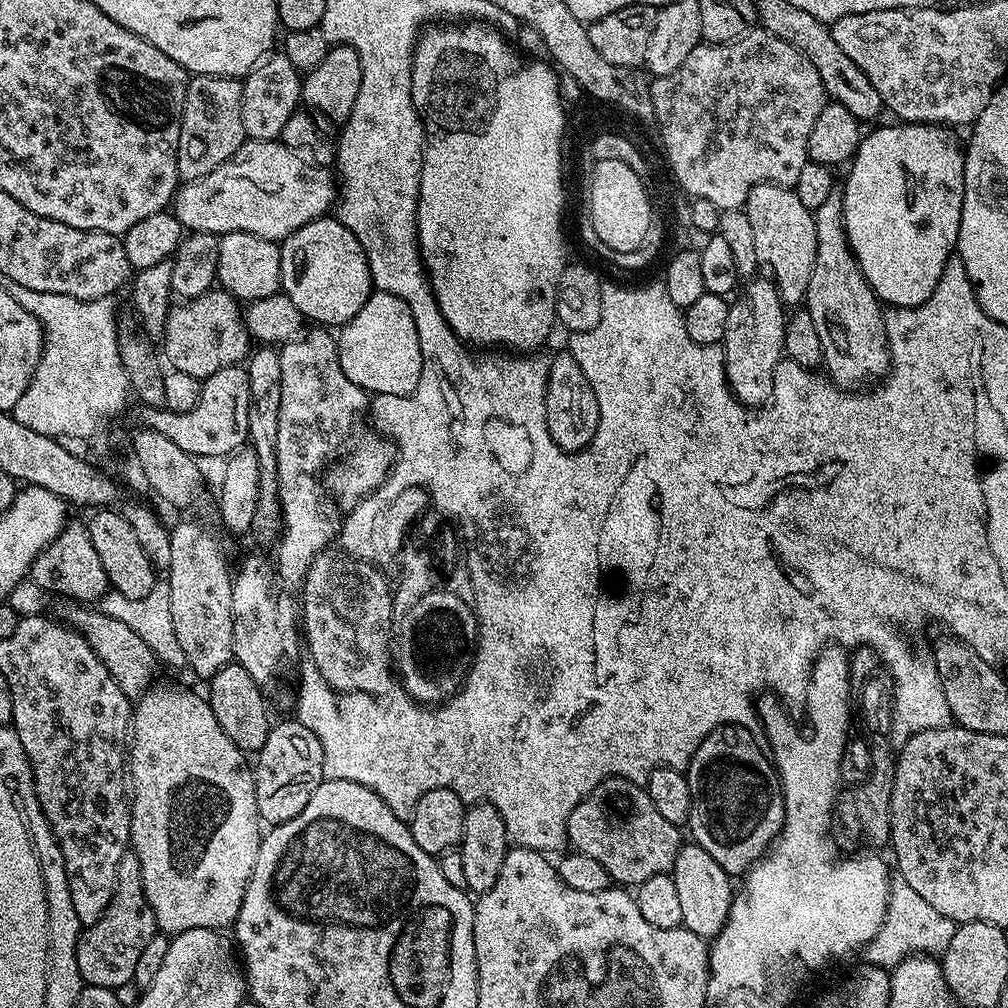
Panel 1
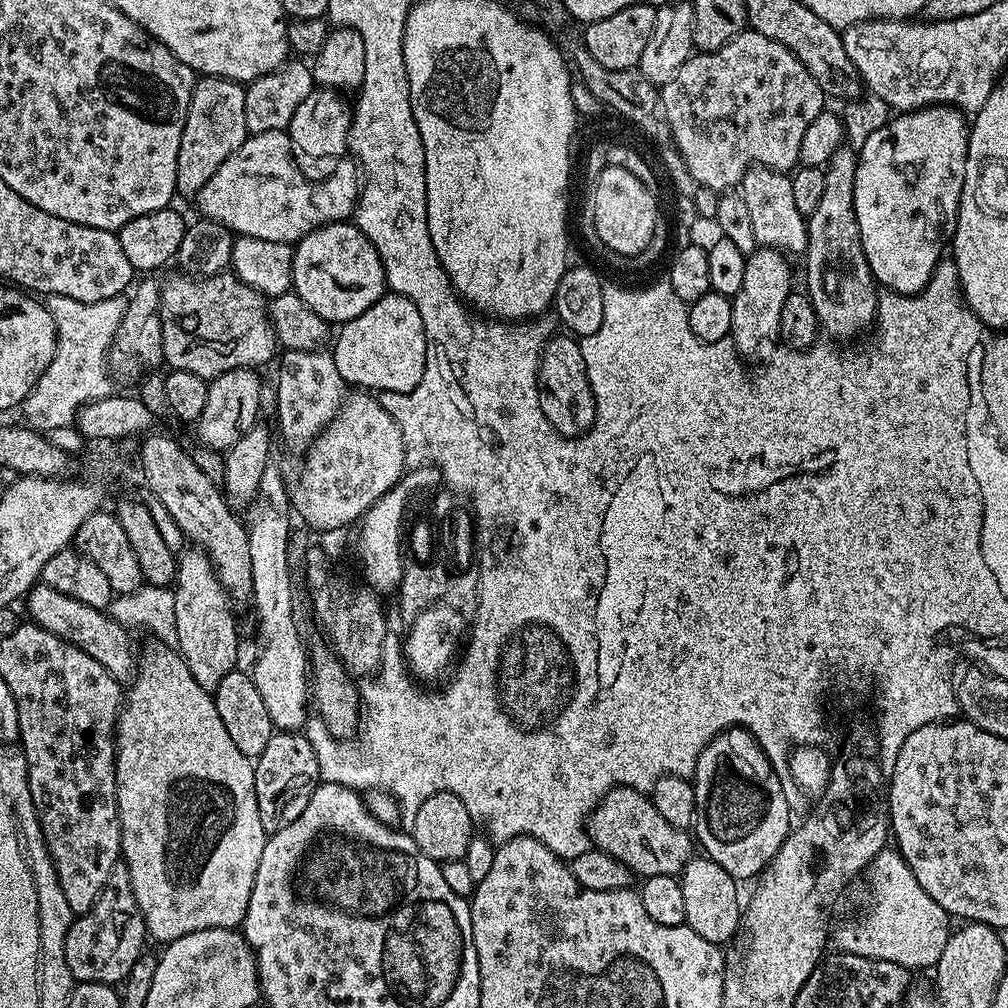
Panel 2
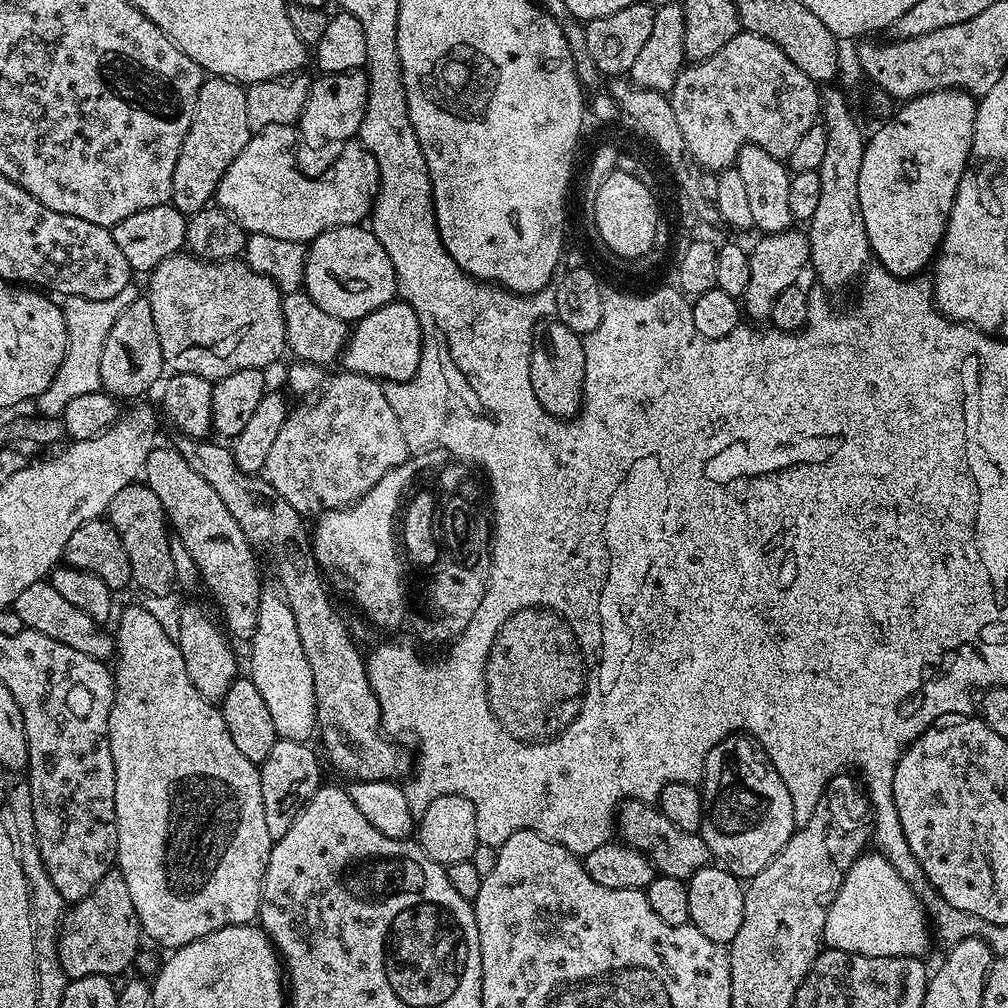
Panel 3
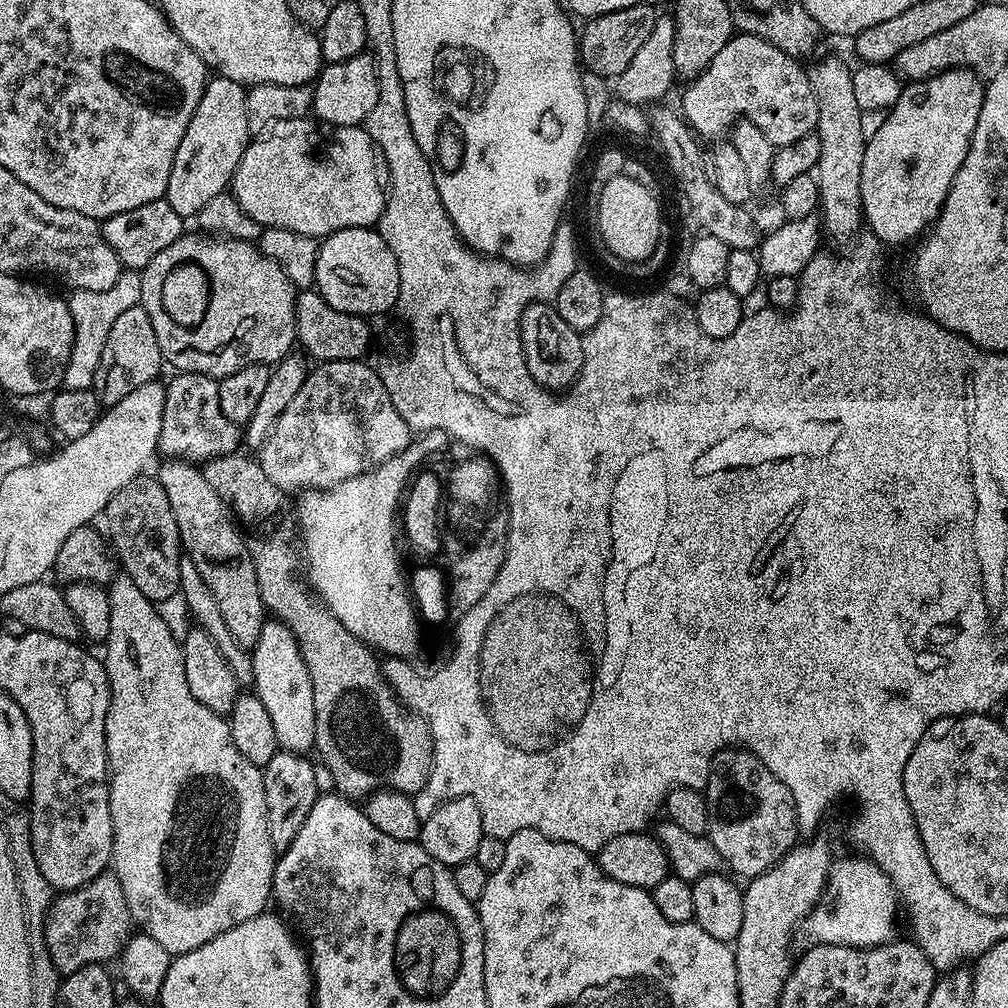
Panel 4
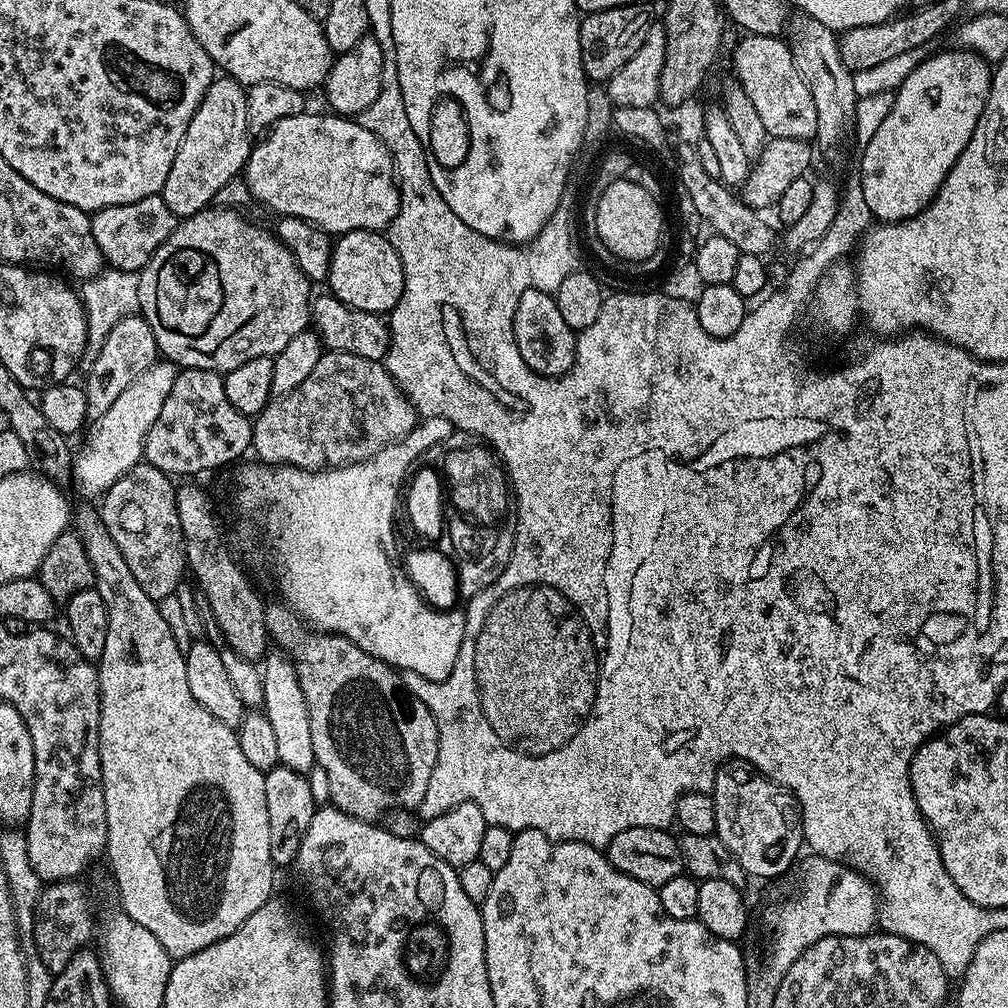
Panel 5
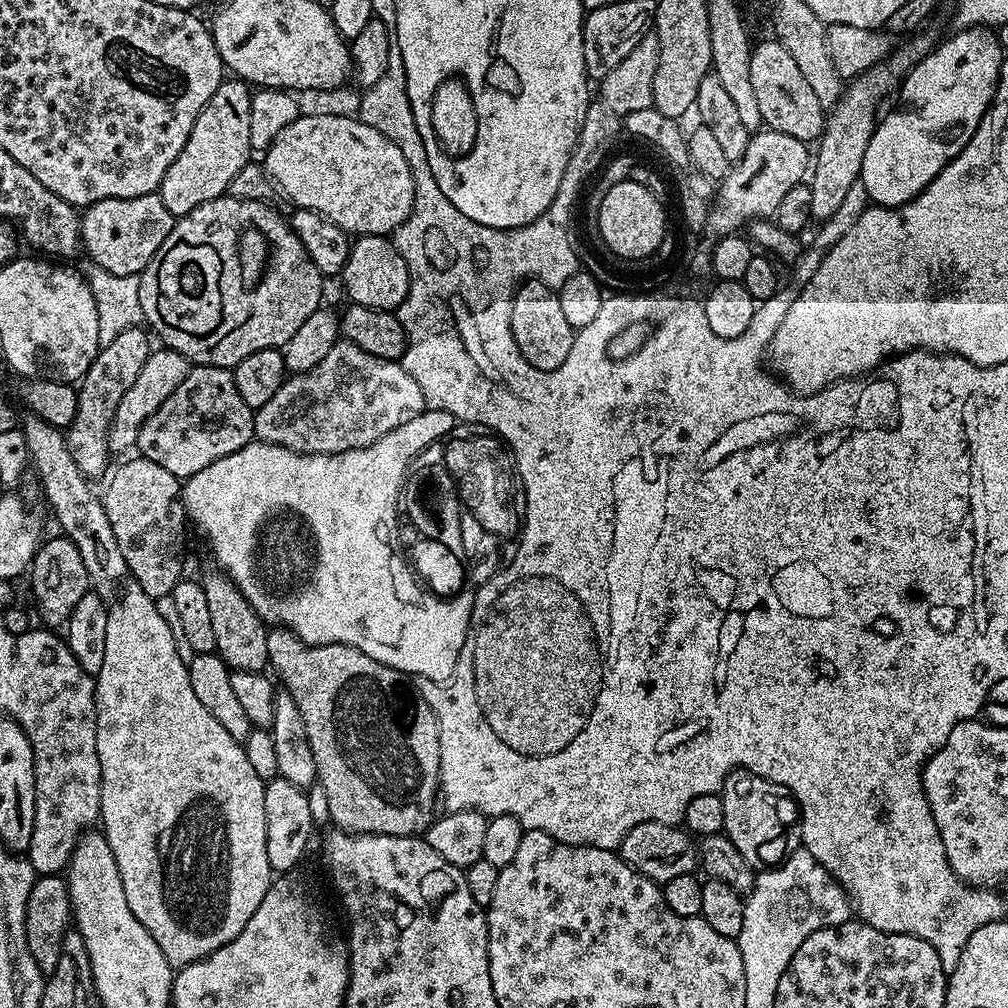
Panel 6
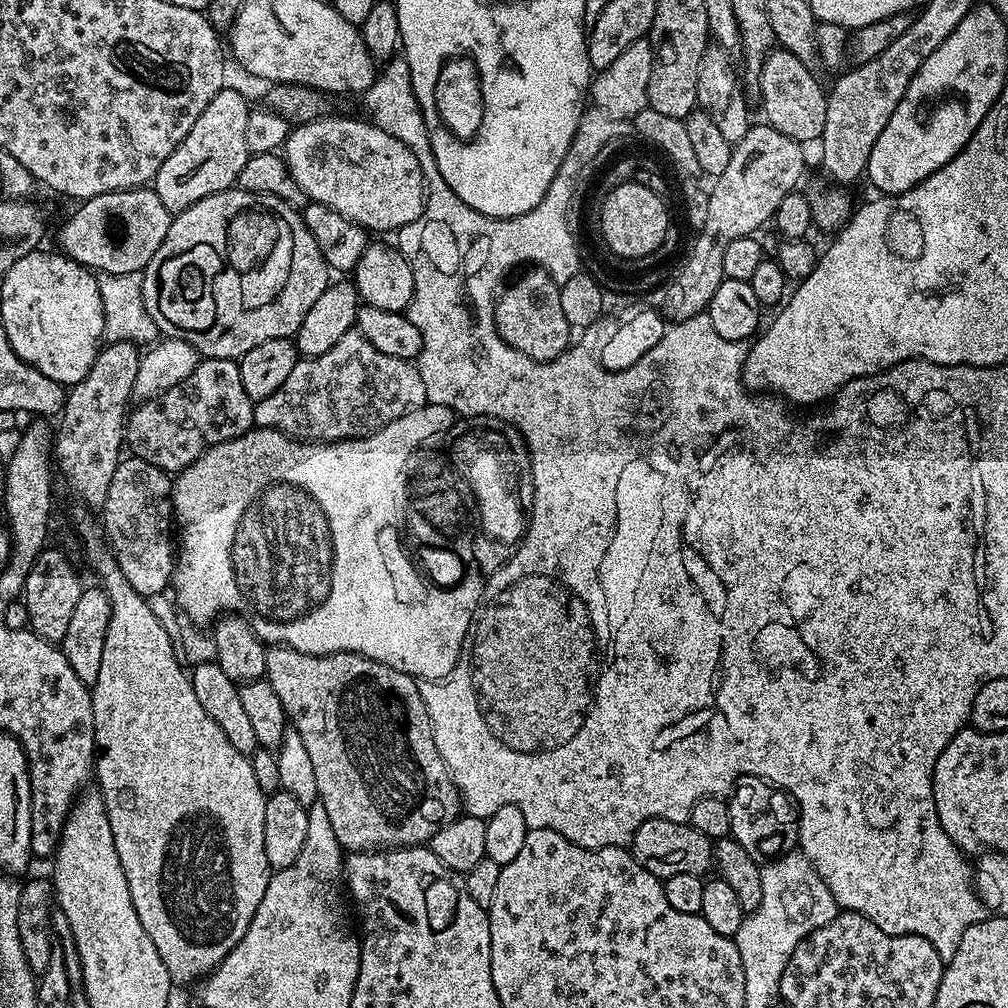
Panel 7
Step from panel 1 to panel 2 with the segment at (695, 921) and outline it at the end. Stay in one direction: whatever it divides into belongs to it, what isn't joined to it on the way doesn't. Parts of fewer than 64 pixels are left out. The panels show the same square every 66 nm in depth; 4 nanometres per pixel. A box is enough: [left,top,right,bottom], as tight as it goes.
[680,854,742,946]

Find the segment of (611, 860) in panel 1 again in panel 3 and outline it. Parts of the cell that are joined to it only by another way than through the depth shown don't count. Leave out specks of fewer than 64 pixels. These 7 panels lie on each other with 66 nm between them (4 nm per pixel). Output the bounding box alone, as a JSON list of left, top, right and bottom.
[614,800,710,882]

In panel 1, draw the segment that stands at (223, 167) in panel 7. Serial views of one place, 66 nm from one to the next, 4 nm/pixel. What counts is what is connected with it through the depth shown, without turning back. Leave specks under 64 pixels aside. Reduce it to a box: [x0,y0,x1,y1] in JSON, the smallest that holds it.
[176,75,244,181]

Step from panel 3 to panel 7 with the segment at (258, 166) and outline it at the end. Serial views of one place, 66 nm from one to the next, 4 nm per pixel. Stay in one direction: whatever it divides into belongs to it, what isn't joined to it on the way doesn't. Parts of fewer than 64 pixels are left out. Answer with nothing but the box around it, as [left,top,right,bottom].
[282,114,426,233]

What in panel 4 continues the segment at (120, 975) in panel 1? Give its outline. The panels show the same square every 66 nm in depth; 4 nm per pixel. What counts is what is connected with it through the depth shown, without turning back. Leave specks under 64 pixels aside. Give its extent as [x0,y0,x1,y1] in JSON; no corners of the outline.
[44,870,134,977]

